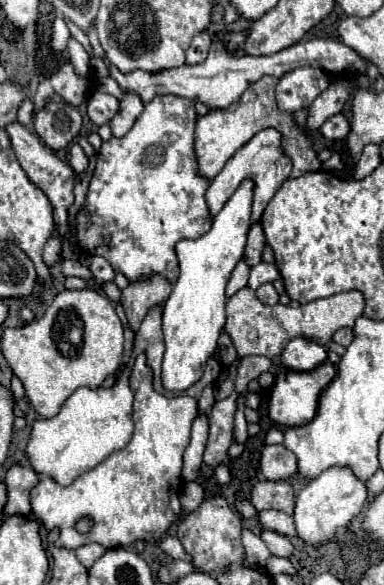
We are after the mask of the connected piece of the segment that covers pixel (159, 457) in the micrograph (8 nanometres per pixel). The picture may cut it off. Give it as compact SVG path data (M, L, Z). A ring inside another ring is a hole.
M143 353L135 359L131 389L135 391L135 431L125 449L111 453L105 461L79 475L67 487L57 485L49 477L41 477L31 489L33 517L47 529L61 531L55 543L57 547L77 549L87 543L99 543L105 549L115 549L133 545L137 539L159 541L181 517L181 465L183 451L189 445L191 423L193 417L197 417L197 401L193 401L193 397L167 399L157 393ZM81 517L89 517L93 521L87 533L79 533L75 529L75 523Z

